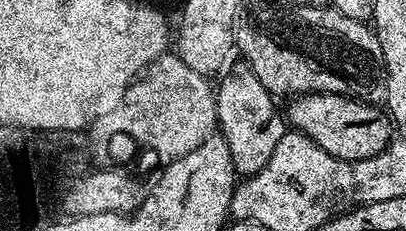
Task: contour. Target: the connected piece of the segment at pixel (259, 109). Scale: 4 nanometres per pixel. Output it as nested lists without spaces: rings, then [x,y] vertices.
[[[240,67],[229,73],[221,82],[216,82],[217,125],[220,136],[225,138],[227,151],[231,155],[234,170],[248,179],[271,159],[271,151],[279,147],[279,139],[287,132],[287,121],[277,110],[274,94],[259,83],[259,79],[248,67]]]

